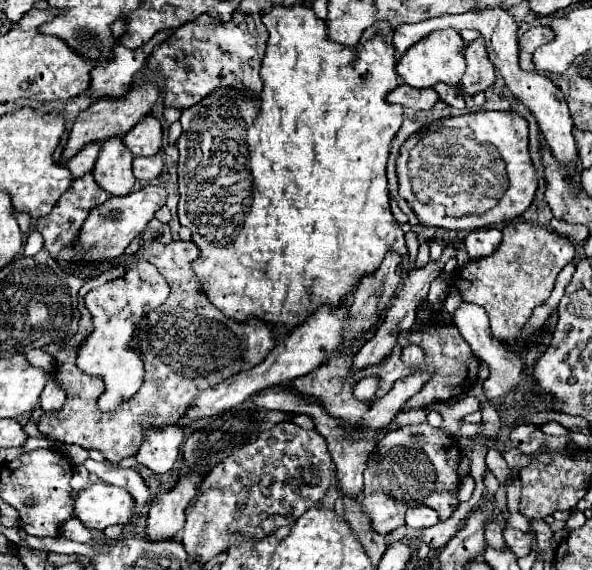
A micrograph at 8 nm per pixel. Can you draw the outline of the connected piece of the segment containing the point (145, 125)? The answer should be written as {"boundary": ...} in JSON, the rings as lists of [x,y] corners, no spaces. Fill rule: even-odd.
{"boundary":[[[153,115],[143,117],[131,131],[123,135],[123,143],[131,149],[131,153],[135,153],[135,157],[155,155],[163,143],[163,129],[159,119]]]}

